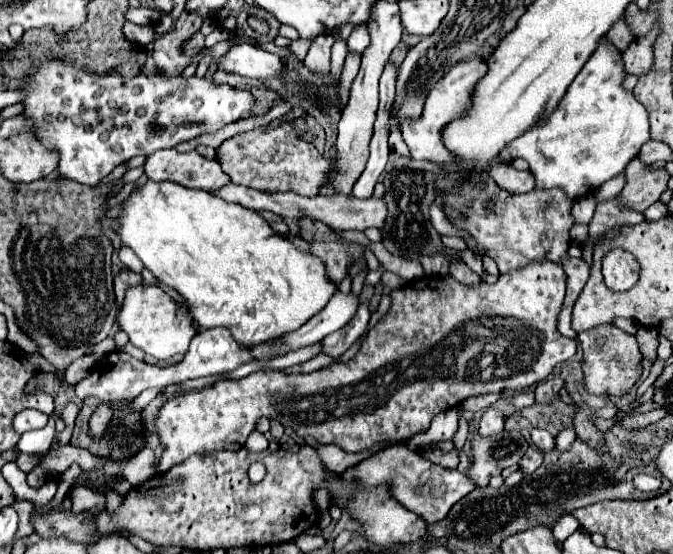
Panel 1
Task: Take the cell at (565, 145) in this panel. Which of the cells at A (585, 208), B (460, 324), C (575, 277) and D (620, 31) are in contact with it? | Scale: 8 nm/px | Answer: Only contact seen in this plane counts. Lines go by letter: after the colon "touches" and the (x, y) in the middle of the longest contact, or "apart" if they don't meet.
A: touches (584, 195)
B: apart
C: touches (558, 187)
D: touches (613, 43)

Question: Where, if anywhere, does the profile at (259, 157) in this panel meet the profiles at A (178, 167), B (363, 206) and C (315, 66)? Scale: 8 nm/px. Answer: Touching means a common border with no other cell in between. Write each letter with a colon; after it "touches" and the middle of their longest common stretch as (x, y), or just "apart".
A: touches (223, 170)
B: touches (273, 191)
C: apart

